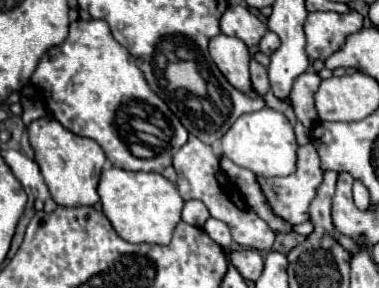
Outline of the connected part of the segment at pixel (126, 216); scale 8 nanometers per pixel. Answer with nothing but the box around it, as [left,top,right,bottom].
[97,168,183,244]

